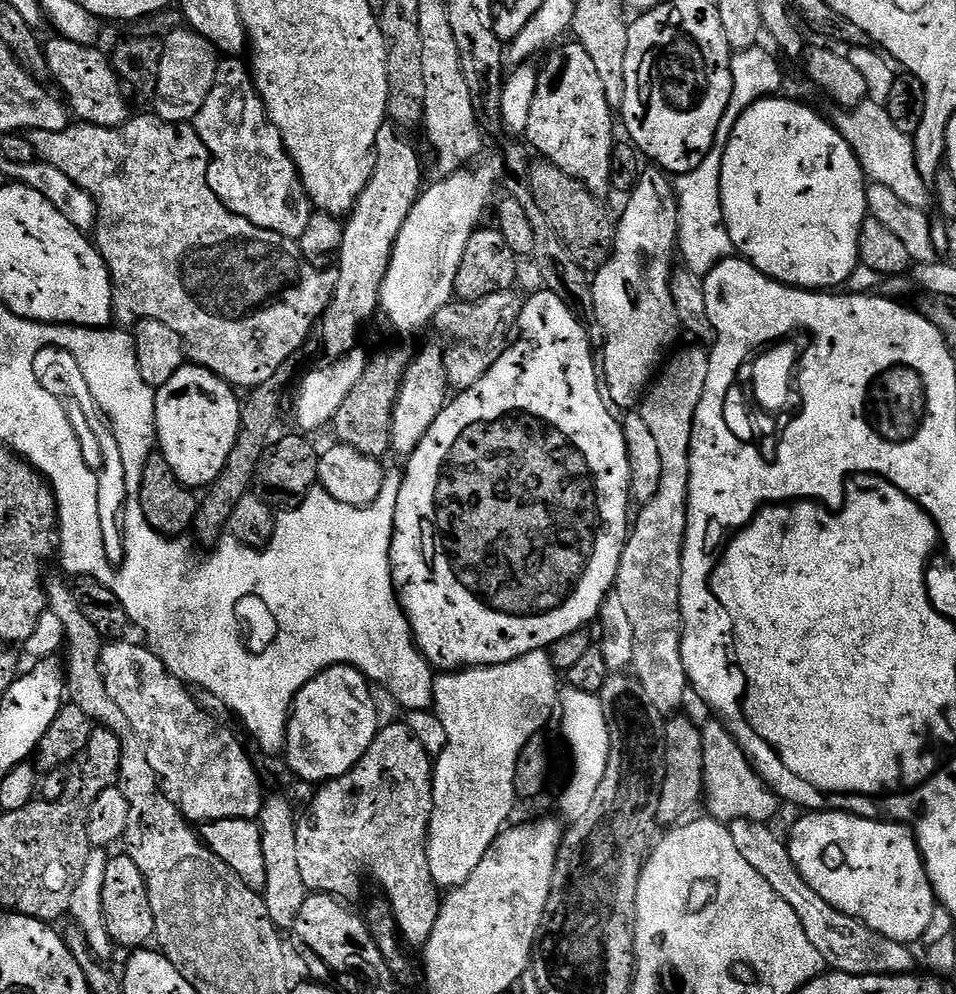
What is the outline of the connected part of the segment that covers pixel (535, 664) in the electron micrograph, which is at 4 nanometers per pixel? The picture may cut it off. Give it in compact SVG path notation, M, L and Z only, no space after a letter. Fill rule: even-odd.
M547 651L531 652L517 660L511 660L505 664L495 664L490 668L473 668L471 670L452 670L447 674L440 674L434 680L434 712L440 715L440 724L444 727L444 736L448 739L448 745L444 753L434 760L434 771L432 774L432 820L428 824L428 865L432 880L440 890L451 890L462 886L470 874L484 861L484 855L492 849L492 843L499 838L500 833L509 827L508 819L516 808L518 793L516 790L516 767L520 762L522 753L533 743L534 738L548 724L548 719L553 719L558 708L558 687L556 688L558 673L552 664L552 657Z

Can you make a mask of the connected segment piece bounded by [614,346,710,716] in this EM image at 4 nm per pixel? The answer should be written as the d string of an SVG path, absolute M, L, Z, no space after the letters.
M700 346L692 347L696 348L681 347L671 353L654 383L644 393L638 408L642 422L646 422L658 445L662 483L658 486L658 494L639 509L637 516L635 513L614 585L634 630L634 654L630 668L638 691L655 713L665 716L681 709L682 697L690 687L680 645L680 631L684 628L680 620L682 554L688 529L690 438L694 430L694 414L698 410L698 402L702 402L702 389L706 386L706 374L710 370L708 352Z

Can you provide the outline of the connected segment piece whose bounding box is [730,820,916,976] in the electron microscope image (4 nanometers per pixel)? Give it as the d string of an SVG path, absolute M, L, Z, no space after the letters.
M734 821L730 831L734 838L734 846L738 846L738 854L770 882L770 890L798 914L798 922L802 922L802 930L806 930L806 938L810 938L814 950L822 954L825 965L831 971L845 972L855 976L906 976L913 971L916 960L912 957L913 949L907 944L899 944L886 934L878 934L878 930L870 930L862 920L855 920L830 907L822 894L814 894L808 883L800 876L788 853L787 843L779 840L767 823L756 821Z

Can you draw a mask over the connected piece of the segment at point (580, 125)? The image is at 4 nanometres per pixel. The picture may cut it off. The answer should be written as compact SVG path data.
M579 42L571 43L565 48L557 47L544 72L542 68L539 73L536 97L530 106L530 118L523 135L533 149L540 151L543 159L582 182L582 186L598 198L604 198L612 192L611 156L618 140L612 133L614 109L606 102L606 89L590 54L586 54Z

